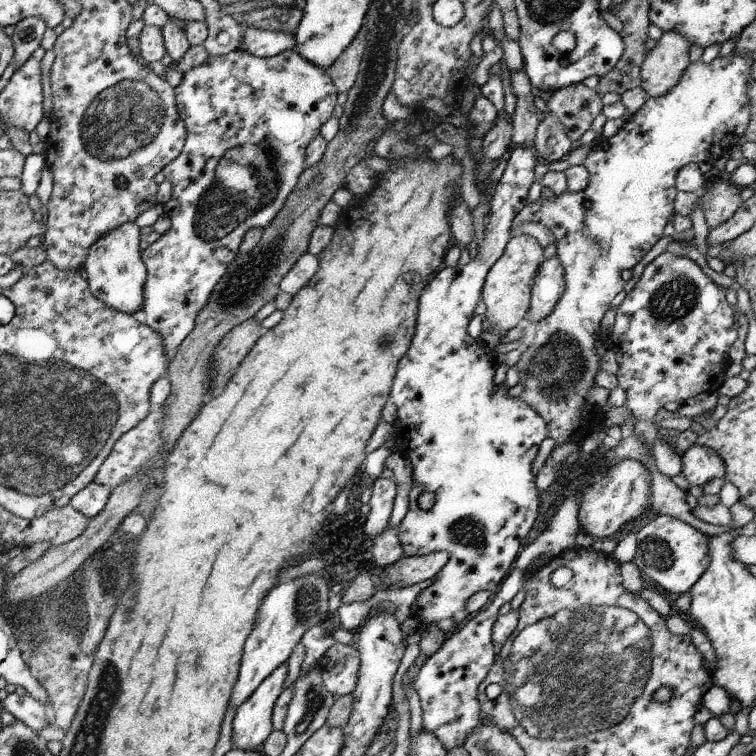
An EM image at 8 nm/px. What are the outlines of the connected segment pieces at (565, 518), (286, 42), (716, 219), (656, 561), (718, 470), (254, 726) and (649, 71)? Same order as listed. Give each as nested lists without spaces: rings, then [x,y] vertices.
[[[580,492],[566,497],[558,511],[548,520],[546,530],[518,554],[513,566],[527,570],[542,552],[558,556],[568,549],[575,549],[579,529],[578,508],[580,508]]]
[[[246,26],[245,29],[242,48],[246,52],[250,52],[252,56],[272,57],[288,48],[294,49],[296,46],[296,40],[292,34],[263,31],[258,28],[250,28],[250,26]]]
[[[726,176],[706,188],[701,194],[701,199],[702,210],[710,231],[730,220],[744,201],[742,190],[731,184]]]
[[[668,514],[658,515],[637,533],[637,548],[632,561],[642,574],[646,574],[668,592],[682,594],[700,580],[710,564],[708,540],[710,537],[687,522]]]
[[[693,444],[681,453],[681,473],[689,487],[704,486],[714,478],[725,479],[726,467],[718,453],[712,448]]]
[[[280,664],[264,679],[252,696],[236,708],[232,723],[232,748],[259,750],[273,730],[272,711],[282,694],[288,664]]]
[[[674,31],[664,32],[642,64],[640,88],[647,96],[656,98],[672,92],[691,63],[690,47],[687,37]]]

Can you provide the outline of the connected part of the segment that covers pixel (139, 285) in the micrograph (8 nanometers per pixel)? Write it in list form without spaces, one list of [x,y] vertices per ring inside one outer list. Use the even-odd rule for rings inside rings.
[[[135,222],[122,224],[96,240],[90,254],[82,266],[90,281],[91,291],[104,304],[111,305],[118,312],[134,314],[142,309],[144,304],[144,280],[146,280],[146,265],[140,251],[140,228]]]

